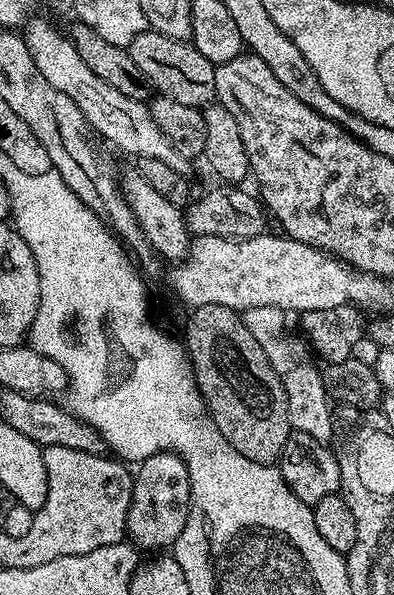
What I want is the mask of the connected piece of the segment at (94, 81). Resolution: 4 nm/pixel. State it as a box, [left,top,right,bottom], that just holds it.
[22,18,190,173]

